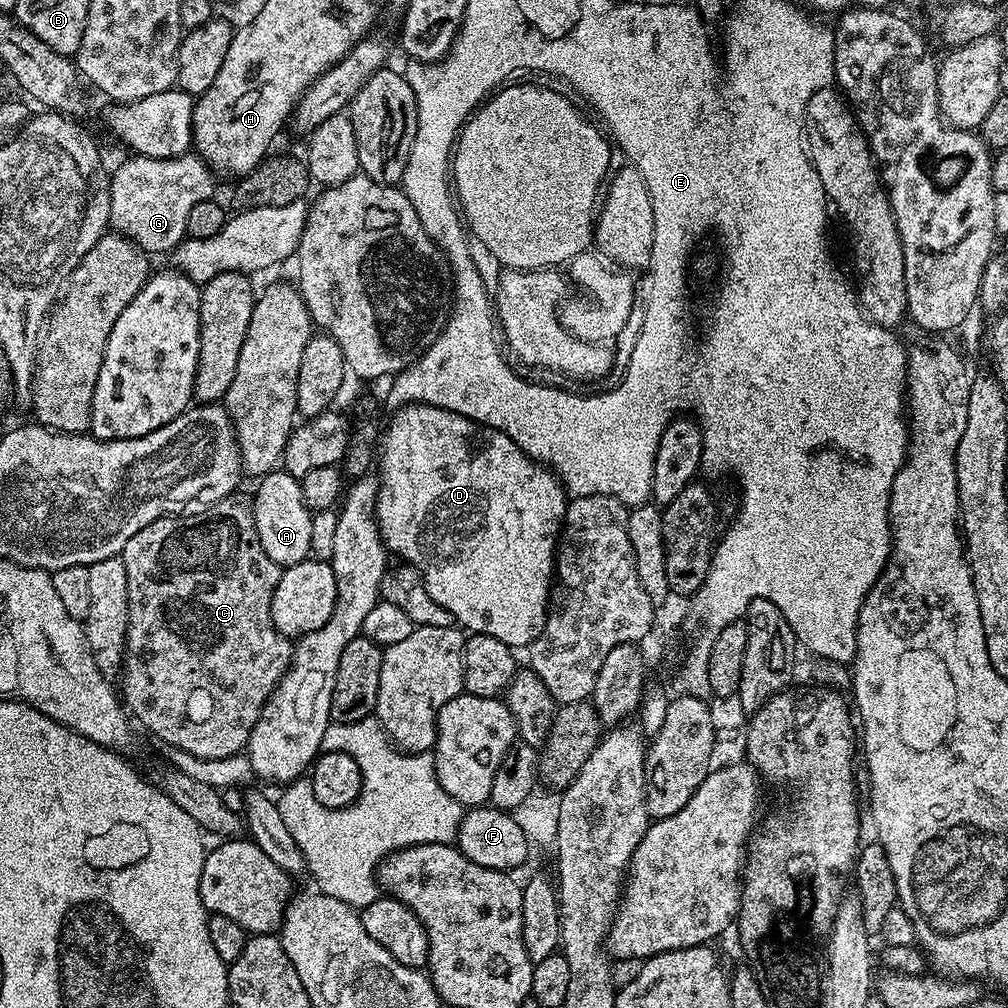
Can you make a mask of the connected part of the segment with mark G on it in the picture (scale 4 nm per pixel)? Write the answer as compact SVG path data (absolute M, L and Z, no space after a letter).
M195 154L172 157L129 156L129 160L122 161L110 176L108 222L111 231L128 237L149 254L171 253L185 239L186 218L190 218L191 208L217 195L217 177Z

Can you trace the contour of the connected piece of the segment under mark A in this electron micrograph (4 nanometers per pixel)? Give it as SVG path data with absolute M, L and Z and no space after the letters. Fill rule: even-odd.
M273 470L259 477L257 484L260 485L256 488L256 497L250 500L250 507L258 538L262 542L262 550L266 550L266 554L270 554L270 558L281 569L309 559L312 554L310 522L313 511L302 498L299 479L283 470Z

